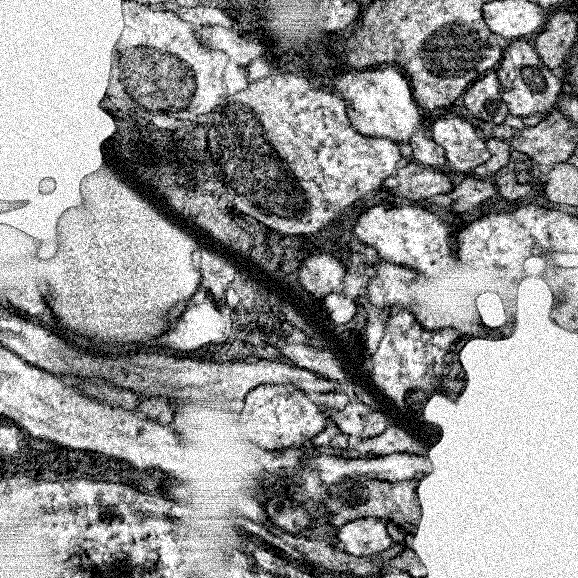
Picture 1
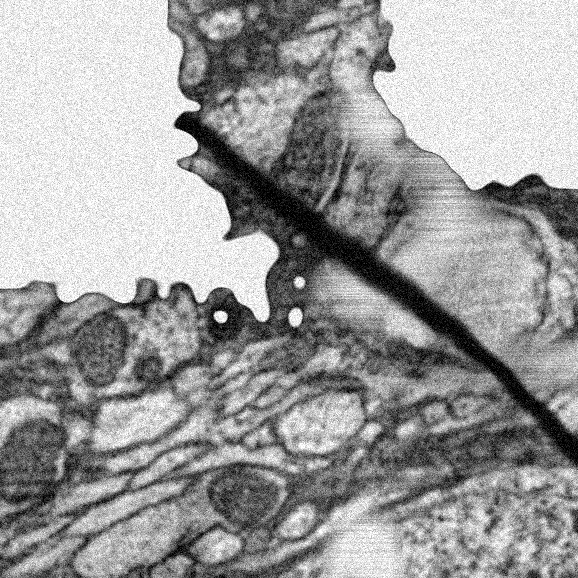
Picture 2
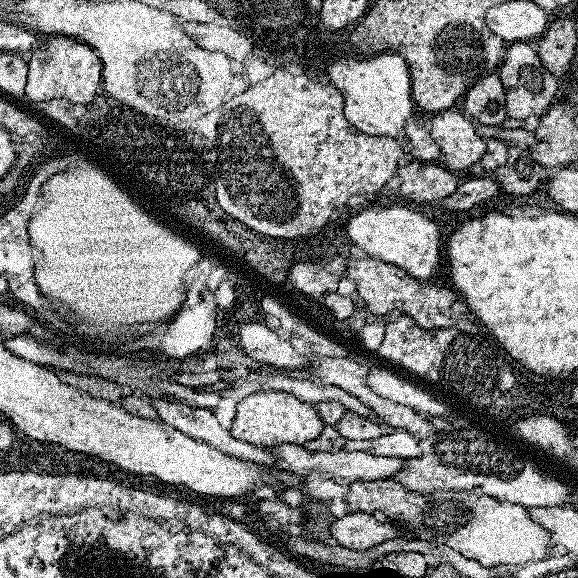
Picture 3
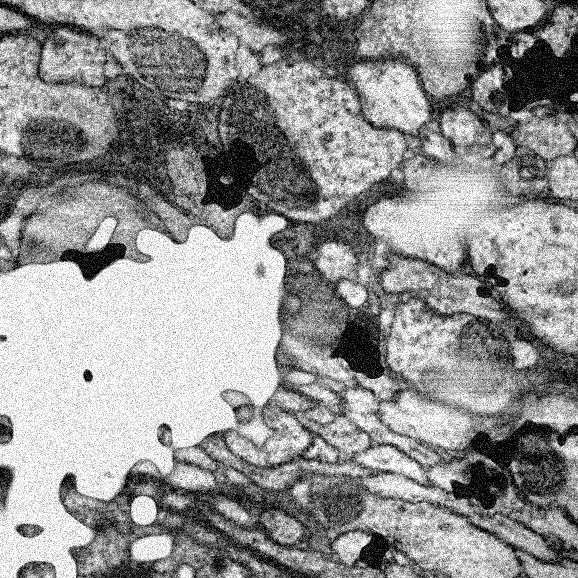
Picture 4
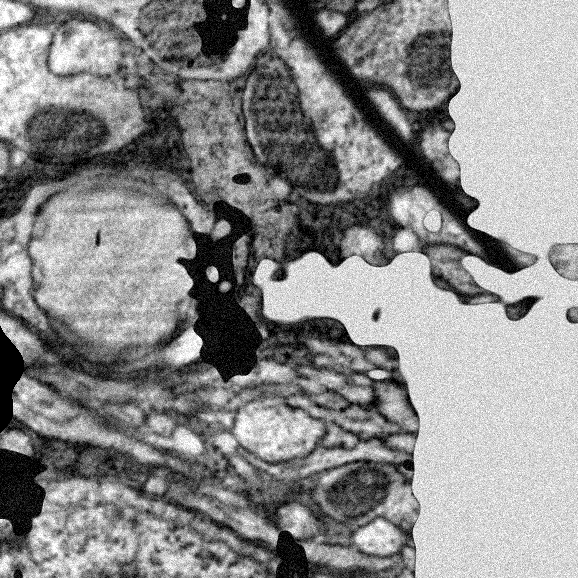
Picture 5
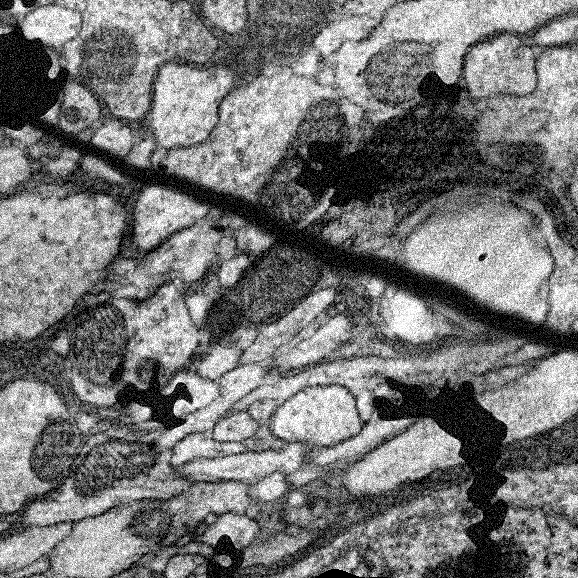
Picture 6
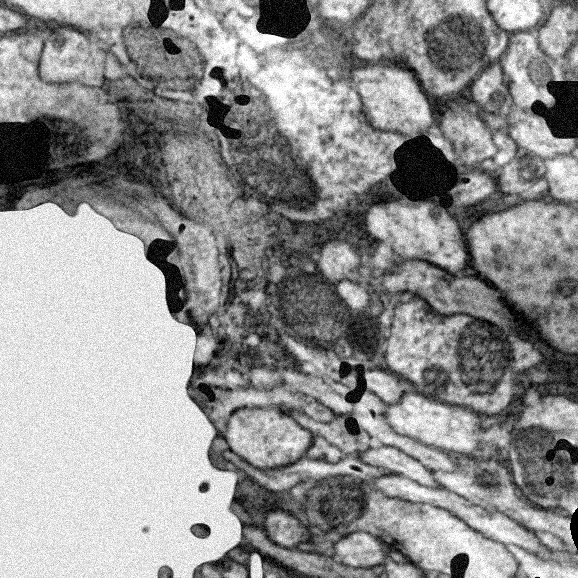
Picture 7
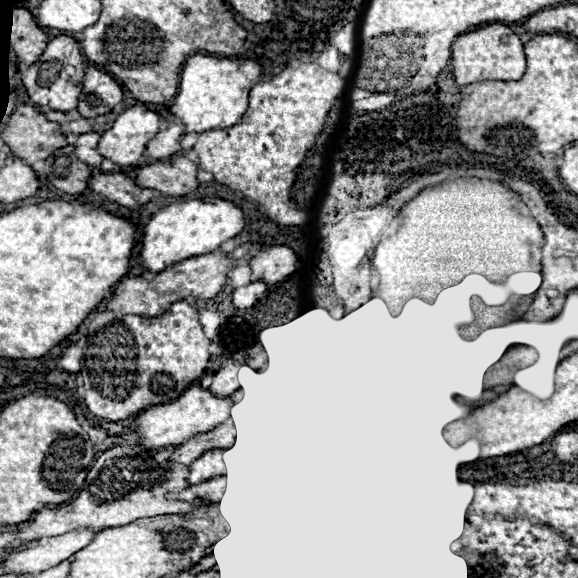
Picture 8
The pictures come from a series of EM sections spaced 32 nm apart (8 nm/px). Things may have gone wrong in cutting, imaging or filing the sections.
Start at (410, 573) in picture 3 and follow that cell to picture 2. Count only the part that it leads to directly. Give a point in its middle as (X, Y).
(173, 572)

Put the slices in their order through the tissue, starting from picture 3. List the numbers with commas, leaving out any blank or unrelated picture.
3, 6, 8, 1, 4, 7, 5, 2

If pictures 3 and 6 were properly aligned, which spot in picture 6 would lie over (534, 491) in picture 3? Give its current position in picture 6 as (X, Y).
(61, 508)

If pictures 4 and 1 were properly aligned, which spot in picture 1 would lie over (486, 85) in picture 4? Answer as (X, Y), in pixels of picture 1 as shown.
(479, 94)

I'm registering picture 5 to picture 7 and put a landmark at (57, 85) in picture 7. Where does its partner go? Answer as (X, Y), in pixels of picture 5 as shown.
(67, 77)

